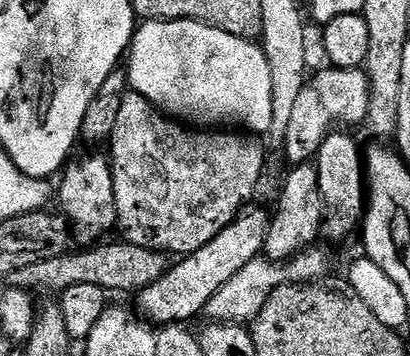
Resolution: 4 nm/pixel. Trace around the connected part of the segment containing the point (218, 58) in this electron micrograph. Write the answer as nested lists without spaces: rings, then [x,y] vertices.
[[[143,20],[135,28],[134,40],[130,42],[128,50],[128,85],[131,90],[144,99],[148,99],[157,109],[162,110],[167,118],[190,127],[237,127],[250,135],[269,134],[272,127],[272,74],[268,72],[268,59],[264,55],[261,44],[253,40],[237,37],[228,31],[218,29],[214,25],[206,25],[202,21],[147,21]]]

